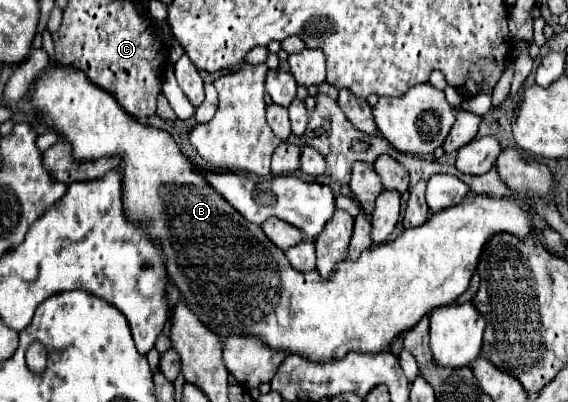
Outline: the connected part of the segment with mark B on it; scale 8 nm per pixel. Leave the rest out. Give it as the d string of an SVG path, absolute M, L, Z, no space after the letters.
M54 65L50 67L36 83L34 83L34 97L32 97L32 103L36 105L36 111L40 115L40 119L48 125L48 127L54 127L62 139L70 141L72 147L74 147L74 157L78 161L92 161L92 159L100 159L100 157L110 157L110 155L118 155L122 157L122 163L120 163L120 169L124 171L124 207L126 207L126 215L138 223L152 239L160 241L162 243L162 249L164 249L164 255L168 257L168 275L172 277L174 285L182 291L188 307L194 311L194 315L198 315L198 319L210 329L214 331L216 335L220 337L228 337L228 335L256 335L260 337L262 341L266 341L270 347L274 349L286 349L290 353L296 353L296 355L304 355L306 359L314 359L314 361L326 361L326 359L340 359L342 355L346 355L348 351L352 349L358 349L358 351L366 351L366 353L376 353L376 351L382 351L386 349L398 335L402 335L404 331L408 331L410 327L414 327L426 313L430 313L432 309L436 307L444 307L444 305L450 305L454 303L470 285L470 279L478 267L478 259L482 255L482 249L484 245L490 241L492 235L496 233L508 233L508 235L514 235L518 239L526 239L530 235L530 231L534 231L534 211L532 211L532 203L528 195L522 195L522 193L516 193L514 197L494 197L494 195L468 195L464 197L460 203L452 205L452 207L446 207L444 211L440 213L434 213L424 225L420 227L414 227L414 229L406 229L402 231L394 241L388 241L388 243L382 243L378 247L372 247L368 251L364 251L356 261L342 261L334 267L332 271L332 277L328 279L322 279L318 271L310 271L310 273L300 273L296 271L284 251L280 251L266 235L264 231L254 225L254 223L248 223L238 211L234 211L234 207L230 207L218 193L214 193L214 189L210 189L210 185L206 185L204 177L192 167L192 163L182 155L180 147L176 145L176 141L172 139L170 133L162 131L162 129L156 129L156 127L144 127L140 125L134 117L126 115L126 111L122 111L122 107L118 107L118 103L114 103L114 97L108 97L106 91L98 89L98 87L92 87L92 83L86 79L86 75L82 75L82 71L74 69L74 67L62 67L62 65Z

